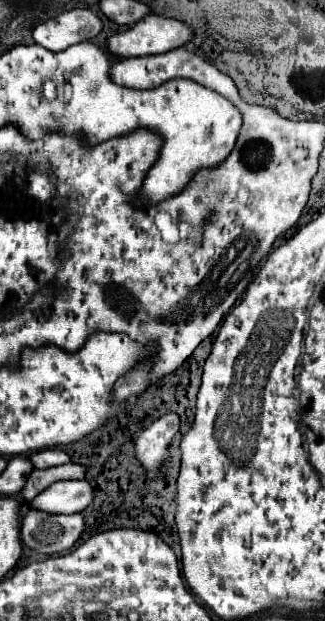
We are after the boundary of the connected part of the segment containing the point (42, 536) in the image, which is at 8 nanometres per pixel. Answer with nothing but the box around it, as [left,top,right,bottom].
[22,511,84,555]

